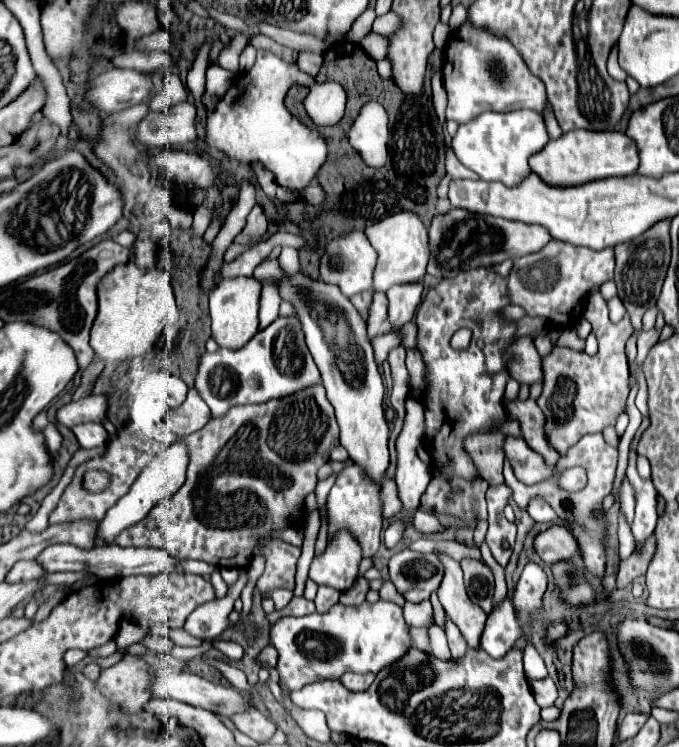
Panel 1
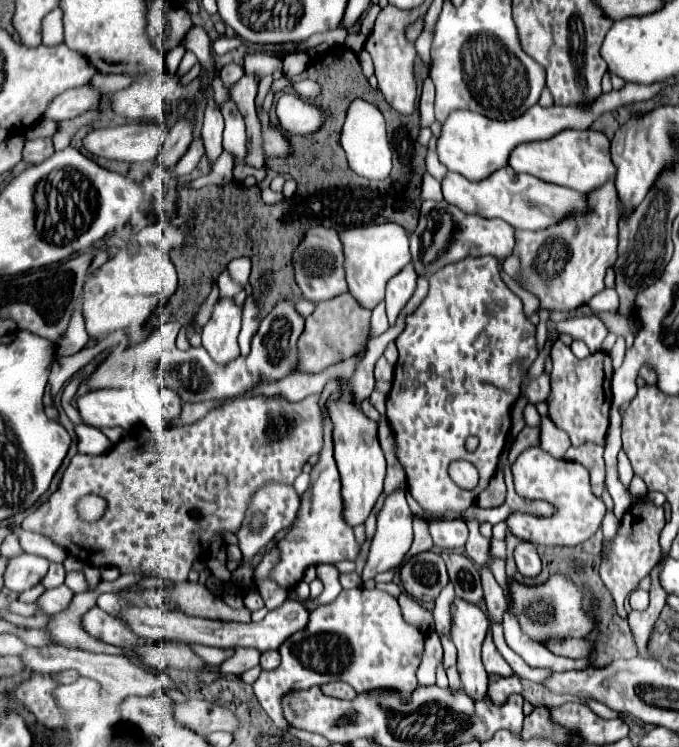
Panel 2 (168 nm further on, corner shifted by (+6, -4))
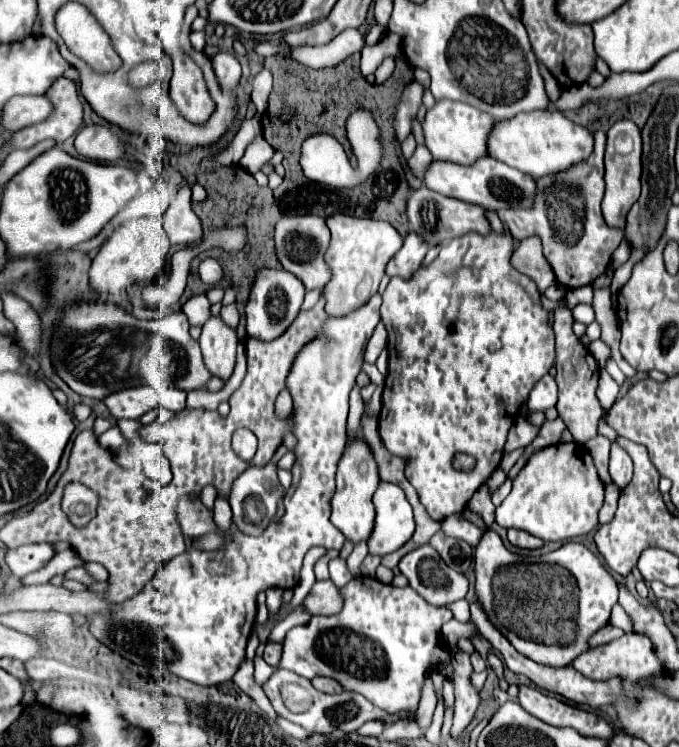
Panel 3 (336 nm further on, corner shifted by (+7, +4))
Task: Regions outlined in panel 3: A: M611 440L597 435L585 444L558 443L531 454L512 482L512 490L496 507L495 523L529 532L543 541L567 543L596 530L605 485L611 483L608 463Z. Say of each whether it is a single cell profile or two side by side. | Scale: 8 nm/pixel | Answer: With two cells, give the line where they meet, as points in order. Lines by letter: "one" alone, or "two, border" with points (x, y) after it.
A: two, border (583, 444), (591, 456), (597, 476), (605, 484)

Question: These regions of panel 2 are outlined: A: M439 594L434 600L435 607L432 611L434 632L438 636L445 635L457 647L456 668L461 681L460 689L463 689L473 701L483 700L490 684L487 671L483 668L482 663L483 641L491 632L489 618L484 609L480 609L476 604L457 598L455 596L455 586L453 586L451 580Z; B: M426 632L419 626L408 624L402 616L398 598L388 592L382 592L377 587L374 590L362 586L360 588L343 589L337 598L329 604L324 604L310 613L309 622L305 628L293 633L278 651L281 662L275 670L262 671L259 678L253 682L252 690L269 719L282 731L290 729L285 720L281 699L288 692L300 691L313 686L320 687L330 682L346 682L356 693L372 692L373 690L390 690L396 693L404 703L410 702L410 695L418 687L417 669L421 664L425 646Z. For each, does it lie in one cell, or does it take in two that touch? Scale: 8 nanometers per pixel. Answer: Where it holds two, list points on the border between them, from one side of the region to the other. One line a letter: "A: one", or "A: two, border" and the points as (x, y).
A: two, border (456, 597), (452, 605), (450, 638)
B: one

